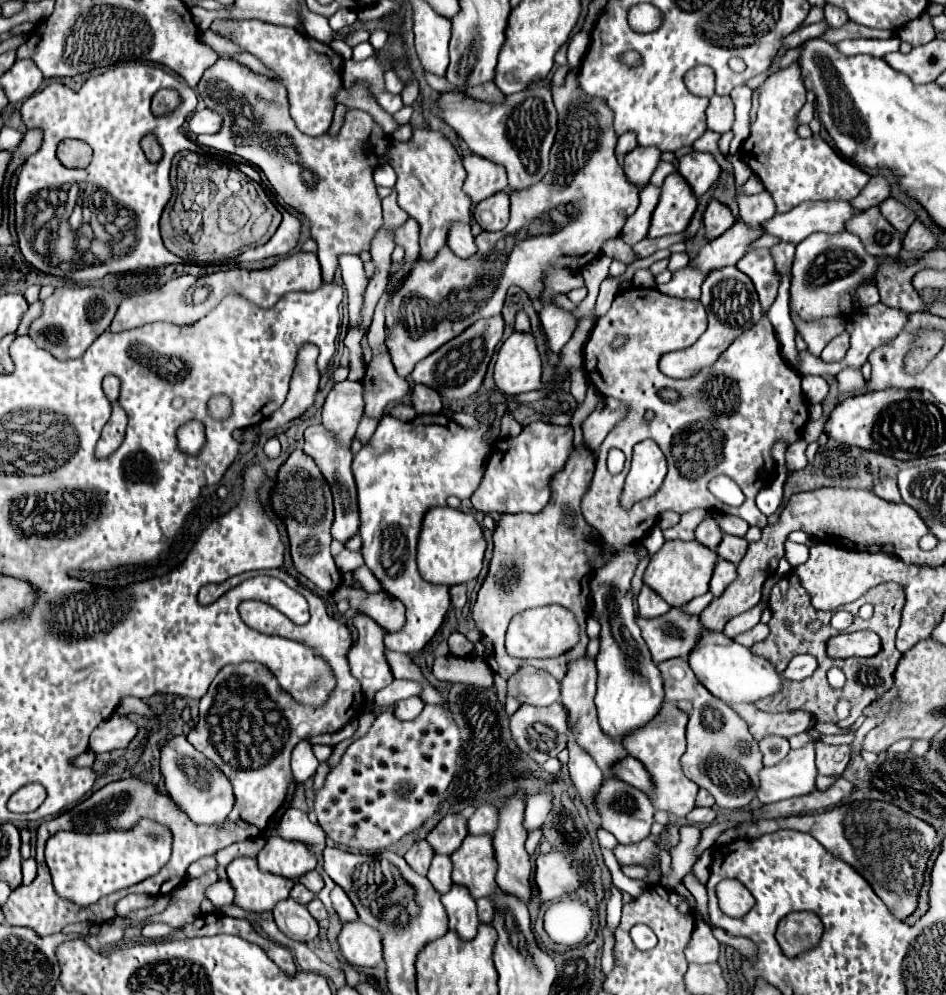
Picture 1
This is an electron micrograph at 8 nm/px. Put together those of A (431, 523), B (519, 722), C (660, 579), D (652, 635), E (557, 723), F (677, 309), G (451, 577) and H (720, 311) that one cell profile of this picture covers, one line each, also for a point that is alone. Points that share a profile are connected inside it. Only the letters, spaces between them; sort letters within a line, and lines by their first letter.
A G
B E
C
D
F
H

